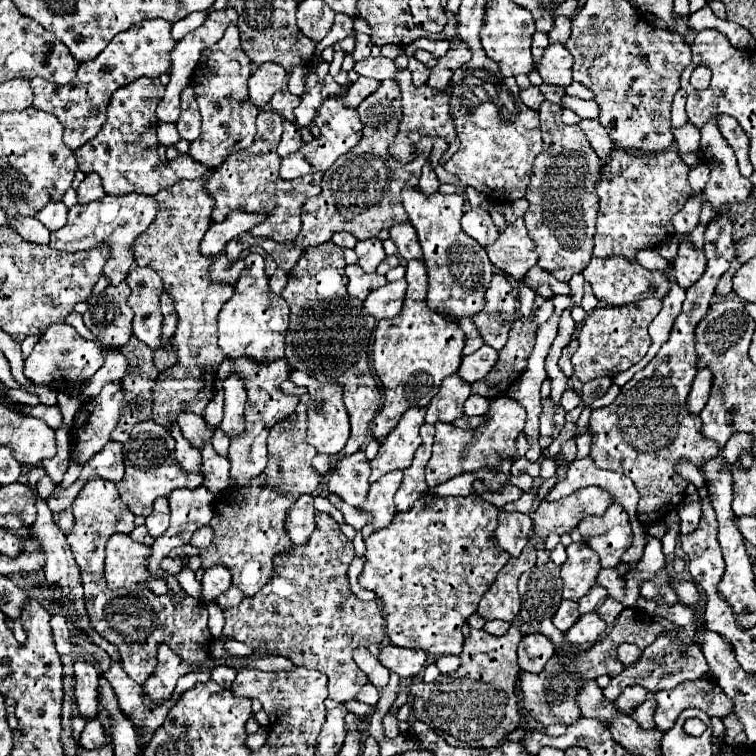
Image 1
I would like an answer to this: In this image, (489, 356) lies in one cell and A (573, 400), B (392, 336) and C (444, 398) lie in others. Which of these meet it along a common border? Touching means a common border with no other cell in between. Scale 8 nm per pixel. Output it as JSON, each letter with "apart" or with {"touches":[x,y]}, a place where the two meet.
{"A":"apart","B":{"touches":[460,363]},"C":{"touches":[463,378]}}

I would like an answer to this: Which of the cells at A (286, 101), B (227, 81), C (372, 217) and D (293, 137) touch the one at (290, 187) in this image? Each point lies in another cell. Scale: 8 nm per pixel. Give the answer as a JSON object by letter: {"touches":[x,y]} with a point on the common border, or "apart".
{"A":{"touches":[276,112]},"B":{"touches":[241,148]},"C":{"touches":[304,203]},"D":{"touches":[280,141]}}

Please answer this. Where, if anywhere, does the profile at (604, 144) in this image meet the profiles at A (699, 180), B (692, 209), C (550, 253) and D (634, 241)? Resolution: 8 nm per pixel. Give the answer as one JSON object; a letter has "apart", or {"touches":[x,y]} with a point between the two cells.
{"A":"apart","B":"apart","C":{"touches":[589,143]},"D":{"touches":[610,156]}}

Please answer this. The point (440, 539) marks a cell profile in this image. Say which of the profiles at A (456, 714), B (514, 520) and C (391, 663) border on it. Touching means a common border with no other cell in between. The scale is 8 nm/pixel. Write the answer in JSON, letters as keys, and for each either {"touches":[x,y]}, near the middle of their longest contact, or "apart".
{"A":{"touches":[462,647]},"B":{"touches":[496,537]},"C":{"touches":[406,647]}}

